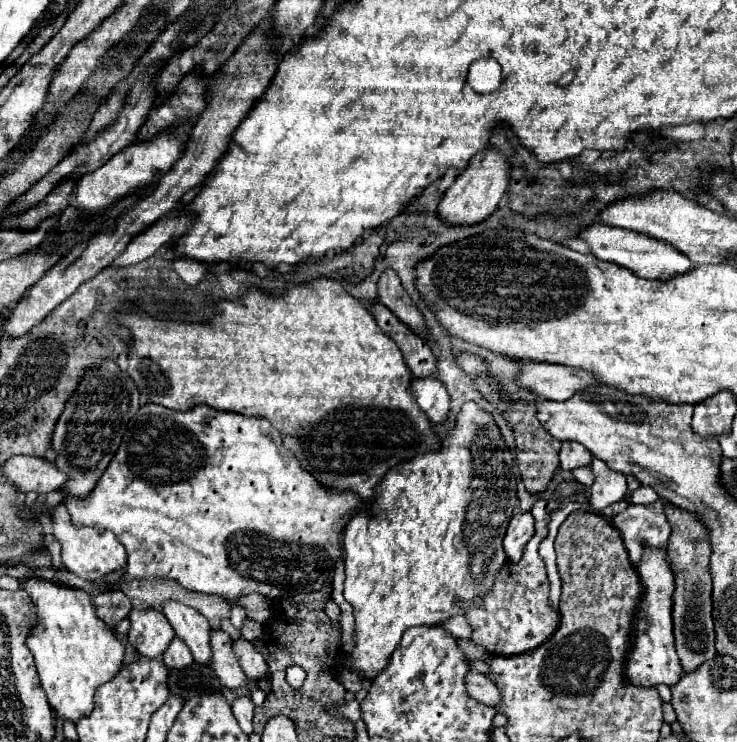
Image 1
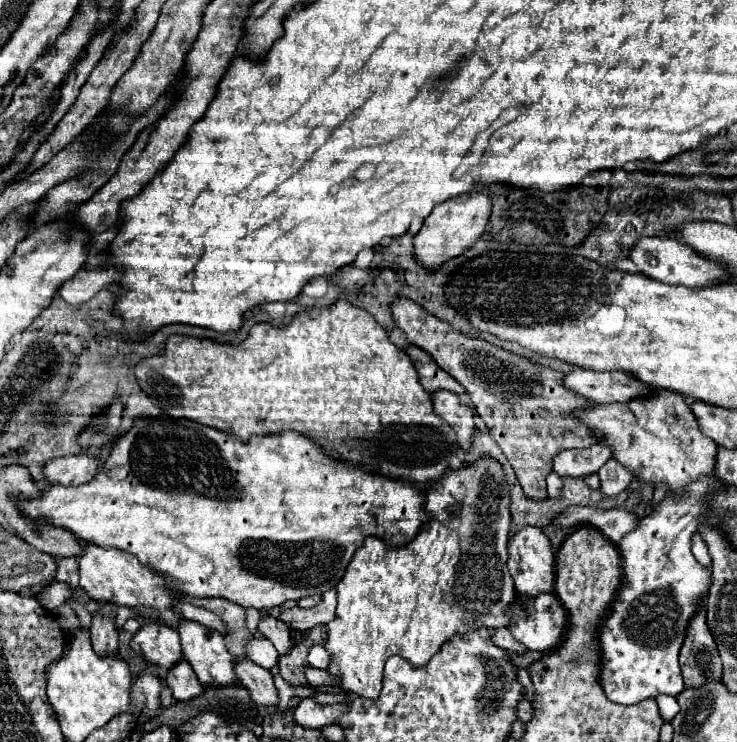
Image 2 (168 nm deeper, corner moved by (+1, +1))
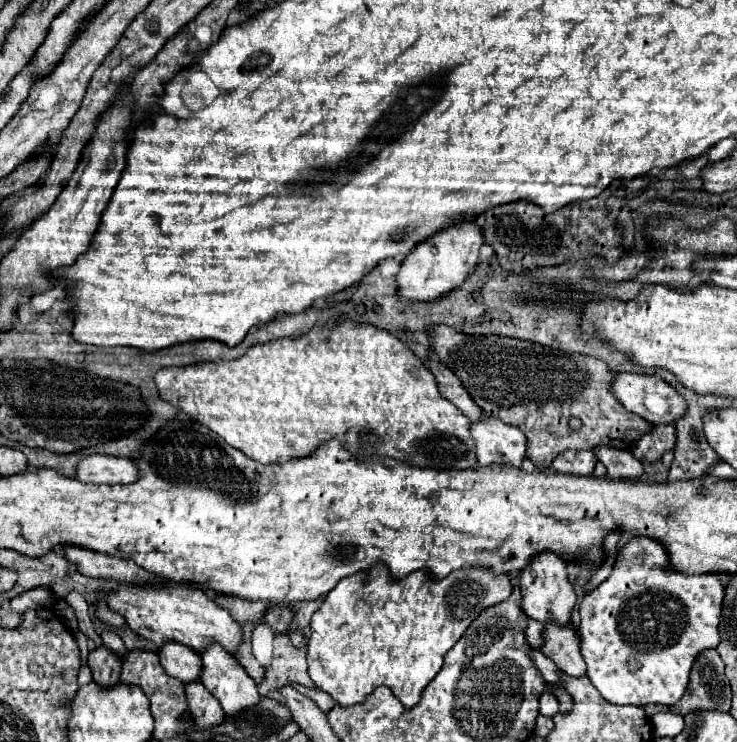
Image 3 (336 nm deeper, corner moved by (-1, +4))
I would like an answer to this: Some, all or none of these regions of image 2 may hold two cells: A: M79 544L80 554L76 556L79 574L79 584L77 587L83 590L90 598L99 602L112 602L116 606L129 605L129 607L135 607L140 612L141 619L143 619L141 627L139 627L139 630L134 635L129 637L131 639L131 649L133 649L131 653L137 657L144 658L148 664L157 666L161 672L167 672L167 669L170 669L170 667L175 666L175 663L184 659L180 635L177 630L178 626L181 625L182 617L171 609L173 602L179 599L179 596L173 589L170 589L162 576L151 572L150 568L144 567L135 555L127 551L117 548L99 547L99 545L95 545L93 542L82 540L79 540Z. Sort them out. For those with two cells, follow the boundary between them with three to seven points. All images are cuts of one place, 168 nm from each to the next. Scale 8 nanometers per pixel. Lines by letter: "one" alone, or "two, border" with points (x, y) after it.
A: two, border (143, 621), (162, 621), (176, 629)

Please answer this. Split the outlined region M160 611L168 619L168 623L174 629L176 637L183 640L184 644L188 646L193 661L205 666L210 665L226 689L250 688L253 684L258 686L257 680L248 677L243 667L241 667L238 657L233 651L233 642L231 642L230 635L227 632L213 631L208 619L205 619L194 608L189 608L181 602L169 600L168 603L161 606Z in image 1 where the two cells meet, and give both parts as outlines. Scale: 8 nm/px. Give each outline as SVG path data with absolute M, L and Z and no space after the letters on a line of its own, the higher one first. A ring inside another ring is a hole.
M169 600L161 606L160 611L168 619L176 637L183 640L193 656L193 661L201 665L209 665L212 660L211 626L194 608Z
M211 631L211 649L212 660L209 665L226 689L250 688L253 684L258 686L257 680L248 677L241 667L227 632Z

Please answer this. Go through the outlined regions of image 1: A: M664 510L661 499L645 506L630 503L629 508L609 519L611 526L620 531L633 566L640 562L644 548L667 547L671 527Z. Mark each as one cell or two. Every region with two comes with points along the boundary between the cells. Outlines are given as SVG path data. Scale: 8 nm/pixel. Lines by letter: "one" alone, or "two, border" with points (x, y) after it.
A: one

